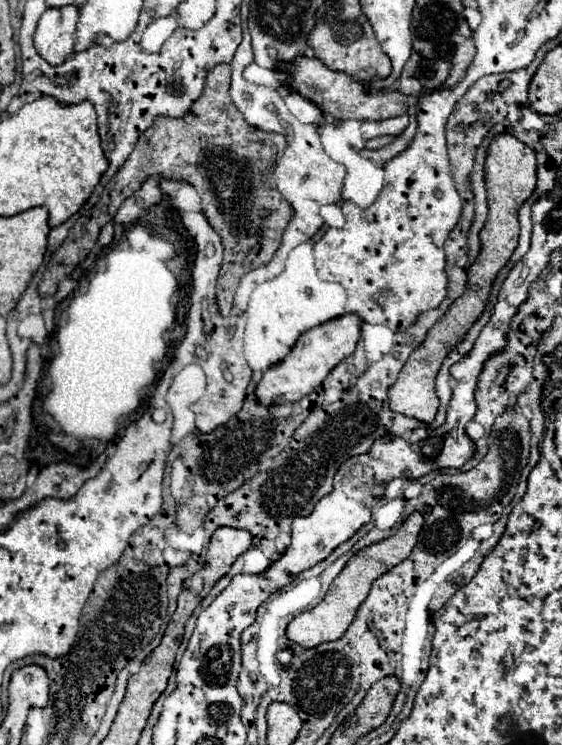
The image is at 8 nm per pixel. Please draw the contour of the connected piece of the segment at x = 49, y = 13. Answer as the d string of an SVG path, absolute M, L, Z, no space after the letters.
M48 7L36 27L34 47L44 61L50 65L64 63L66 57L74 51L76 43L76 23L78 7Z

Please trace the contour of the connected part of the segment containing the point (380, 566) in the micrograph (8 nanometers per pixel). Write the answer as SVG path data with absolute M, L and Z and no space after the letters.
M412 513L392 537L386 537L386 539L382 539L378 543L372 543L372 545L364 547L362 551L354 553L350 557L350 561L346 563L346 567L340 571L340 575L330 583L330 589L328 589L326 597L314 609L308 609L308 611L296 615L288 623L286 637L290 641L306 647L306 649L316 647L316 645L326 643L326 641L340 639L344 635L346 627L354 621L354 615L356 615L360 603L366 599L366 595L368 595L372 583L376 581L376 577L390 571L394 565L398 565L402 559L406 559L412 553L420 529L422 529L422 515Z

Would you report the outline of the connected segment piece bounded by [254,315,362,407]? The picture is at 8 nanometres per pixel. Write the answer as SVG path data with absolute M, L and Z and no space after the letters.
M342 315L338 319L330 319L330 323L322 323L306 331L306 335L300 335L298 343L290 349L284 361L274 369L270 367L264 371L260 383L254 389L256 401L268 407L268 405L294 403L300 401L304 395L312 393L344 357L354 353L356 343L360 339L360 325L362 321L356 315Z

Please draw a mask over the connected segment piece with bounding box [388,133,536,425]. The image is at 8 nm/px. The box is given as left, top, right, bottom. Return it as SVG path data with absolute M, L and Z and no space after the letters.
M510 133L496 135L488 145L488 155L484 163L484 179L486 179L486 195L488 195L488 219L480 231L480 255L468 269L466 289L460 299L456 299L448 311L432 325L426 333L422 345L418 345L408 361L404 363L396 383L388 389L390 409L402 413L406 417L414 417L426 425L434 421L438 409L438 397L434 393L434 381L444 357L464 339L472 323L480 317L488 303L492 281L498 271L506 265L512 251L518 245L518 209L532 195L536 187L536 155L534 151L518 141Z

